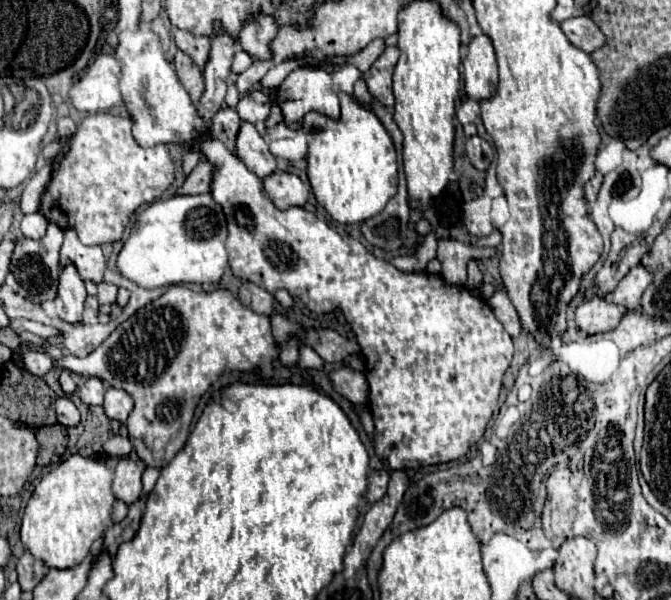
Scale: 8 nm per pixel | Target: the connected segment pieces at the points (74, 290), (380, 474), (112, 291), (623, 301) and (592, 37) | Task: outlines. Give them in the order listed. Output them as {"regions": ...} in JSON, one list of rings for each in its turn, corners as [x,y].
{"regions":[[[[73,264],[63,266],[59,276],[59,286],[57,286],[57,298],[55,298],[57,316],[71,324],[81,322],[85,296],[87,296],[85,284],[77,274],[77,268]]],[[[375,470],[369,476],[369,488],[367,488],[367,500],[373,504],[381,500],[387,492],[387,482],[389,482],[389,472],[387,470]]],[[[99,284],[99,304],[113,304],[117,298],[117,286],[113,284]]],[[[637,264],[633,266],[625,276],[623,280],[619,282],[619,286],[613,290],[613,302],[631,310],[631,308],[637,308],[639,302],[641,302],[641,296],[645,292],[645,288],[653,282],[653,274],[643,266],[643,264]]],[[[581,16],[581,18],[569,18],[565,22],[561,22],[561,30],[565,32],[565,36],[581,50],[585,52],[593,52],[597,48],[601,48],[605,44],[605,36],[603,32],[599,30],[599,26],[587,18],[587,16]]]]}

